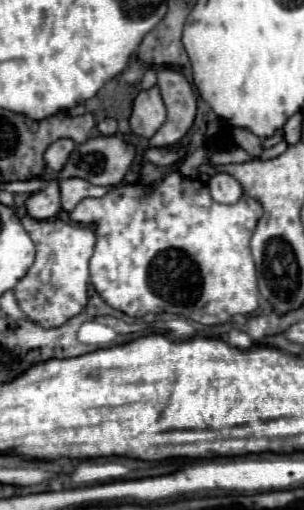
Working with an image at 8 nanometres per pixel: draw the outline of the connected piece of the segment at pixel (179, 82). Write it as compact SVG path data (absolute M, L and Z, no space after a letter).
M158 68L158 88L162 92L168 120L148 142L148 146L174 146L194 124L194 104L196 96L190 82L180 72L170 72L172 68Z

